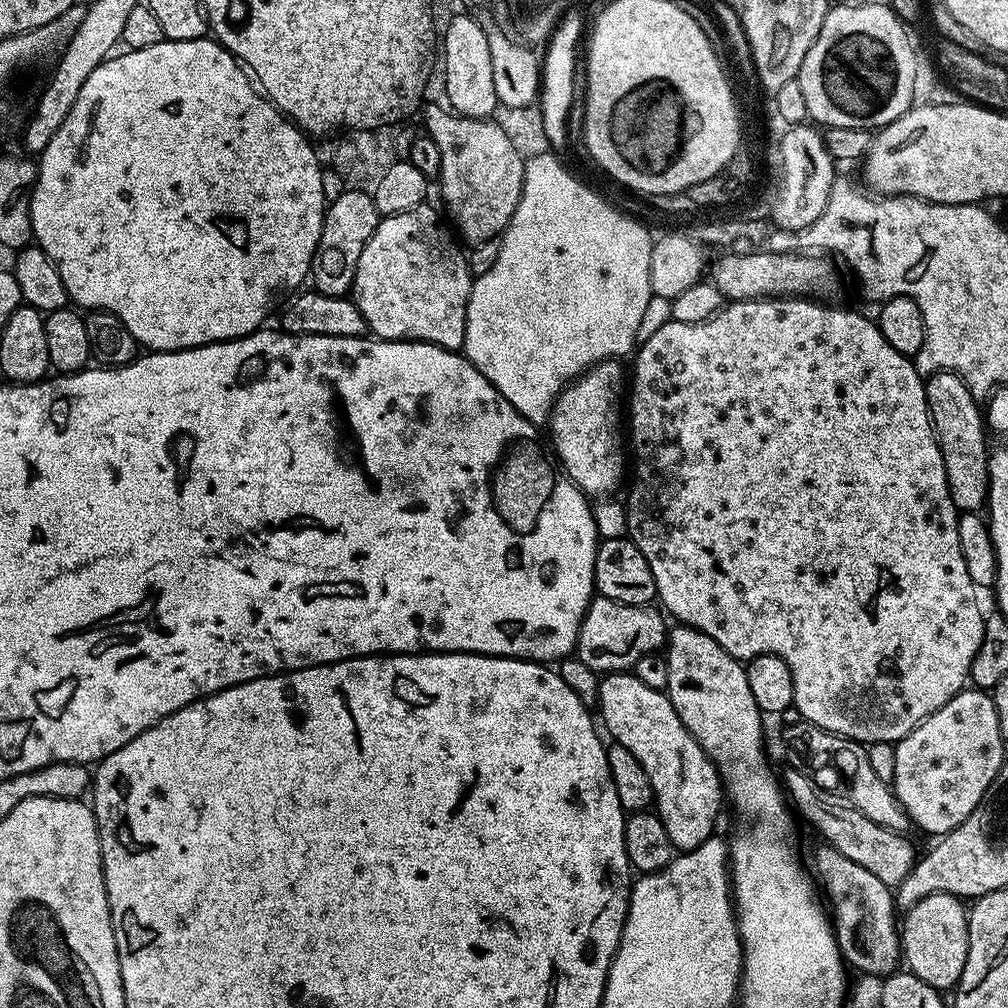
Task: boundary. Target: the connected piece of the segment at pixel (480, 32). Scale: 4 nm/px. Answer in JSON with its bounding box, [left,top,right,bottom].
[442,14,497,120]

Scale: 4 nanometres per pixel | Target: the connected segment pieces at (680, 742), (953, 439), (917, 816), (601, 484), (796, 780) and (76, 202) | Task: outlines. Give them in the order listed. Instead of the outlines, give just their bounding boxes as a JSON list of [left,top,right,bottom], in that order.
[[599,671,726,852],[924,372,990,513],[890,686,1006,838],[550,359,626,498],[782,770,918,886],[28,39,326,352]]

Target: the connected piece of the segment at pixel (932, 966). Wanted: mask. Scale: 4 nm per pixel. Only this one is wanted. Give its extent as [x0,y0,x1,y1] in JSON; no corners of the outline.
[899,892,968,990]

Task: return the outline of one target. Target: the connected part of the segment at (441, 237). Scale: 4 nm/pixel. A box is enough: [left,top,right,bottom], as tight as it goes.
[350,203,474,350]

